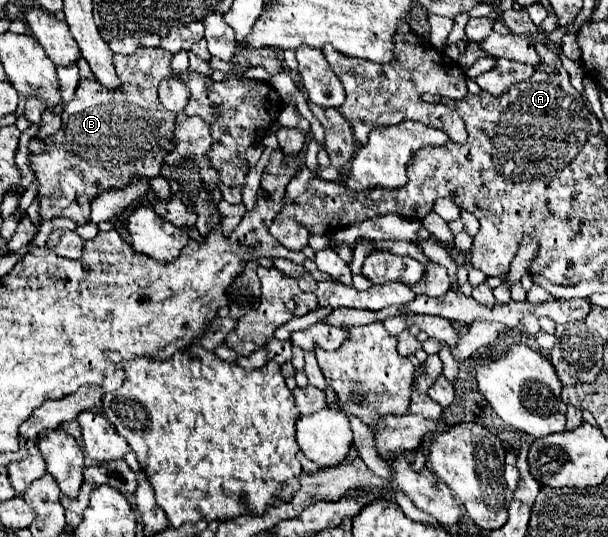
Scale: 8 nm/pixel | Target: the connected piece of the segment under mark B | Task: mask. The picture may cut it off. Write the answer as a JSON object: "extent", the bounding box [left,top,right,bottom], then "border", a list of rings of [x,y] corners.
{"extent":[30,48,176,226],"border":[[[138,48],[138,52],[130,55],[115,54],[113,62],[116,74],[120,76],[124,88],[120,92],[108,92],[100,86],[100,82],[80,82],[72,104],[64,106],[62,112],[62,128],[46,138],[46,152],[30,154],[30,166],[38,180],[38,200],[40,200],[40,218],[52,220],[56,216],[70,218],[78,226],[90,222],[90,204],[92,200],[106,192],[106,190],[122,190],[134,176],[140,178],[154,178],[160,174],[160,166],[164,156],[176,148],[172,142],[176,116],[158,100],[158,84],[162,78],[170,77],[172,70],[166,66],[172,54],[164,52],[162,48]]]}

